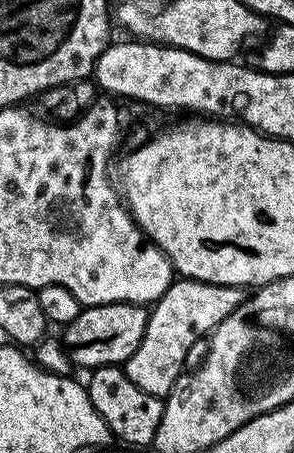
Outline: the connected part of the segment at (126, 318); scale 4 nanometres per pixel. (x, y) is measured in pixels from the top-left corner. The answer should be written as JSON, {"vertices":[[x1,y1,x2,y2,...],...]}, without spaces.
{"vertices":[[138,303,83,307,72,323,62,328,61,342,67,348,67,354,71,356,72,364,76,368,94,369,123,365,129,357,133,357,137,345,141,345,145,337,148,314,148,308]]}

